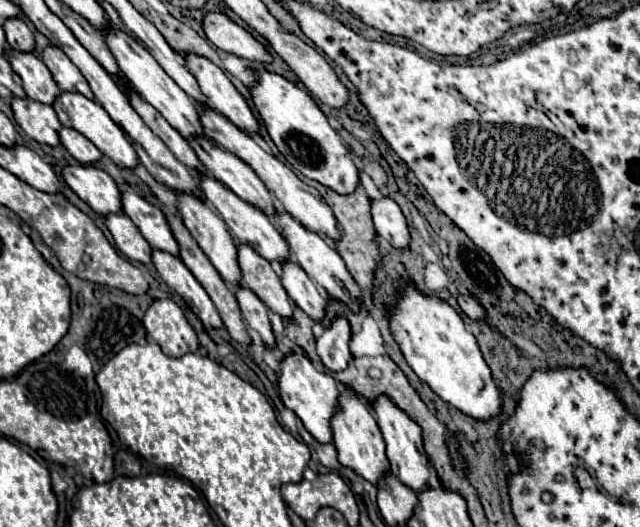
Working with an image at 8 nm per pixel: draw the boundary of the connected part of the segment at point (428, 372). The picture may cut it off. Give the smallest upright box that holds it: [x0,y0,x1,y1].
[390,282,504,422]

